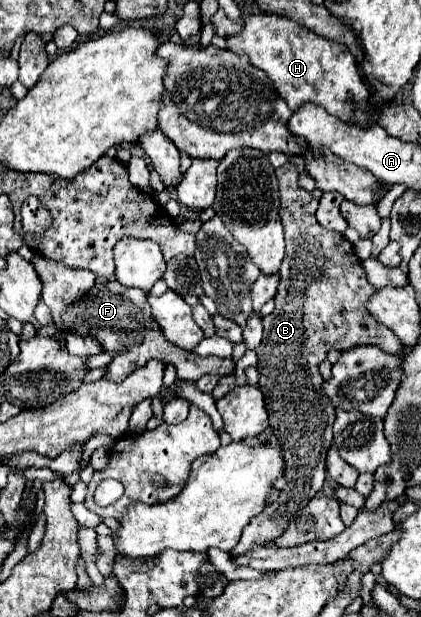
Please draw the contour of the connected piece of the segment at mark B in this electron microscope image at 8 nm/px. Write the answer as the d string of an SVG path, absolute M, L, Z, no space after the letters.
M285 163L275 169L279 183L279 215L285 227L287 251L279 271L279 289L275 295L275 311L263 317L263 341L255 349L259 361L259 389L269 413L269 431L277 437L285 461L287 487L279 499L267 505L243 529L241 541L231 555L243 555L249 549L273 541L287 529L291 517L317 495L325 481L325 459L331 447L331 427L335 421L335 407L323 393L323 377L317 367L331 349L347 351L355 345L377 345L387 353L401 349L401 341L393 331L375 323L367 315L365 303L375 293L363 275L361 259L355 255L353 245L339 233L327 231L315 219L317 199L303 191L297 183L299 169Z

